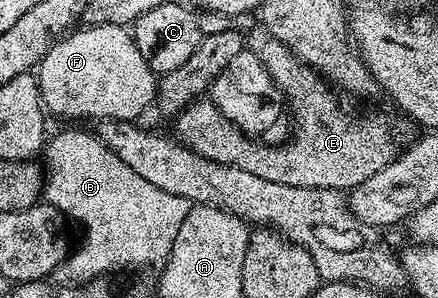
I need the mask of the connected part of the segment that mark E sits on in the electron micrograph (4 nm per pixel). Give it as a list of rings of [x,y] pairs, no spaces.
[[[268,37],[267,42],[257,46],[257,53],[269,76],[279,85],[279,90],[285,96],[289,107],[290,117],[293,119],[293,129],[286,142],[282,144],[264,144],[256,139],[247,137],[237,128],[210,100],[196,100],[188,104],[185,109],[174,115],[174,137],[188,149],[203,158],[213,160],[217,164],[245,168],[245,172],[253,172],[253,176],[261,176],[261,180],[273,180],[273,184],[289,184],[297,188],[325,188],[350,192],[354,186],[369,180],[373,172],[381,172],[383,166],[389,165],[397,156],[395,138],[391,130],[379,118],[363,118],[360,122],[350,122],[343,114],[335,111],[335,98],[331,95],[332,87],[321,77],[319,71],[312,70],[306,62],[300,62],[285,44],[277,39]]]

